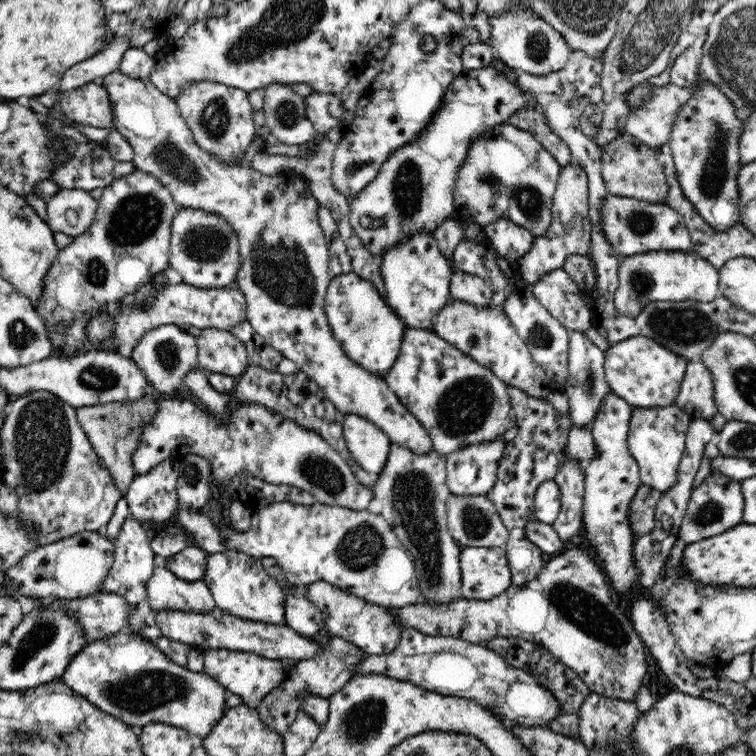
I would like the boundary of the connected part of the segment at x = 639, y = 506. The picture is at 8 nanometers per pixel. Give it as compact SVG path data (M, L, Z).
M642 484L636 488L636 494L632 496L632 502L628 504L628 525L632 529L632 539L651 533L655 527L655 510L662 494Z

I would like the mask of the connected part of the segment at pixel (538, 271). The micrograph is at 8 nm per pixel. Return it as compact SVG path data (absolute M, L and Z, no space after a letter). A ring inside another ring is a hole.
M572 162L568 166L561 169L561 173L557 182L556 192L553 196L553 207L552 207L552 220L550 228L548 229L545 237L535 237L533 240L532 248L520 258L518 261L519 270L521 277L519 279L520 284L533 286L536 282L540 281L540 278L546 276L552 272L553 269L562 269L565 259L568 254L580 254L586 255L591 247L591 226L589 221L588 212L588 179L586 179L586 173L584 169Z

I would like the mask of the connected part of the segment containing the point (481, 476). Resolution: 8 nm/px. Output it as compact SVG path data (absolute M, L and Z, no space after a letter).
M502 438L473 444L445 455L450 494L484 495L496 482L498 460L506 443Z

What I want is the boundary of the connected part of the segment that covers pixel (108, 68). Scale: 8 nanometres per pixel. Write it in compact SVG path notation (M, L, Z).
M128 37L114 38L98 54L71 66L52 91L62 94L90 82L100 82L108 74L120 71L122 56L130 47Z

